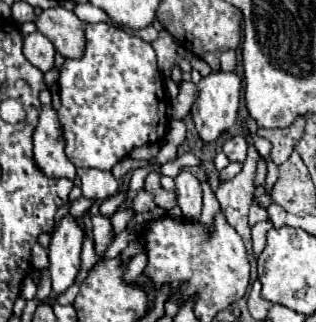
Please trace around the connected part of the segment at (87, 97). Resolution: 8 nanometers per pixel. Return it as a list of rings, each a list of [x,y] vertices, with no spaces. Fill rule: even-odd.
[[[101,22],[101,24],[87,24],[85,28],[87,48],[83,58],[79,60],[65,60],[61,74],[59,74],[59,120],[67,140],[67,158],[77,168],[99,168],[111,170],[119,160],[131,154],[133,148],[143,146],[153,132],[153,142],[161,142],[167,134],[169,118],[167,118],[167,96],[163,90],[163,78],[157,70],[155,50],[149,42],[141,38],[129,36],[115,26]]]

